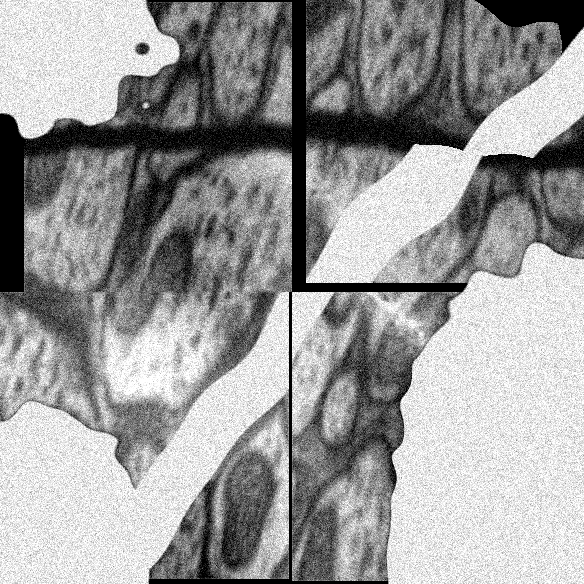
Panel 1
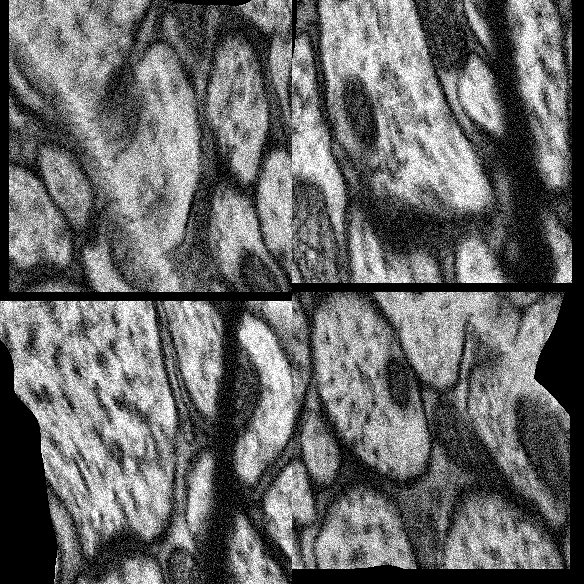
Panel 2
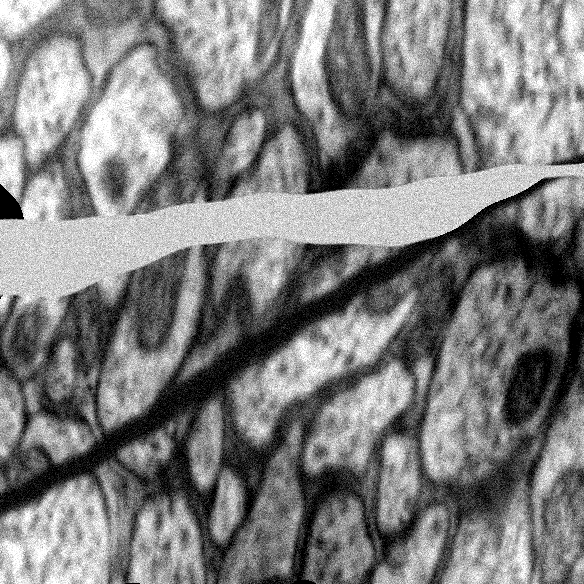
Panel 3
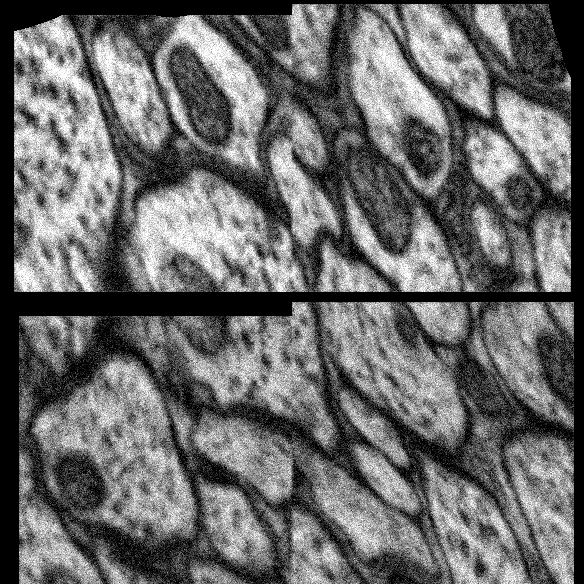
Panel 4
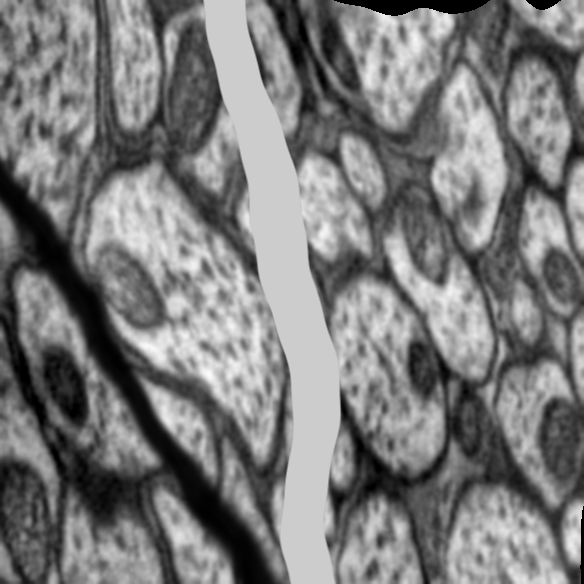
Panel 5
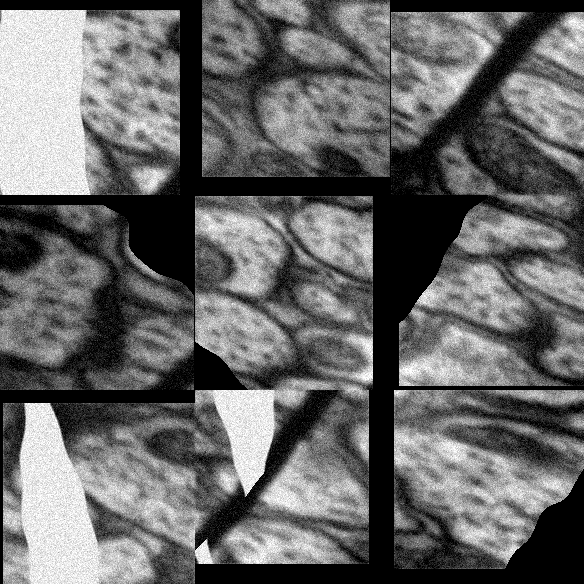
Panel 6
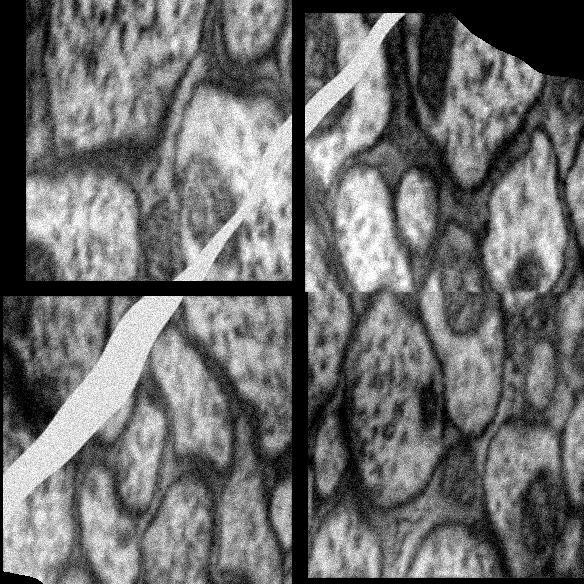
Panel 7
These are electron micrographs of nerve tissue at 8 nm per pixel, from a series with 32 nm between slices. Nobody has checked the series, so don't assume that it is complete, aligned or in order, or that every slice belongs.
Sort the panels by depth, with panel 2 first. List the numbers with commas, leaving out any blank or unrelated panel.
2, 5, 6, 3, 7, 1, 4

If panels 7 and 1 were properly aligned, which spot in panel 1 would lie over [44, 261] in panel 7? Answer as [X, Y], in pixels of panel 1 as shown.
[47, 185]

